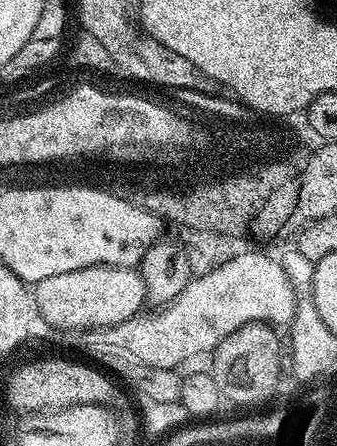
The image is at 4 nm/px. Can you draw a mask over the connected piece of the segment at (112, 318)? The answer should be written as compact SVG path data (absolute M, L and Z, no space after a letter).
M86 267L73 273L57 273L57 277L45 277L34 284L33 292L36 297L37 309L47 322L48 328L59 331L91 331L94 327L108 329L119 326L138 316L145 307L145 288L142 274L130 267Z

